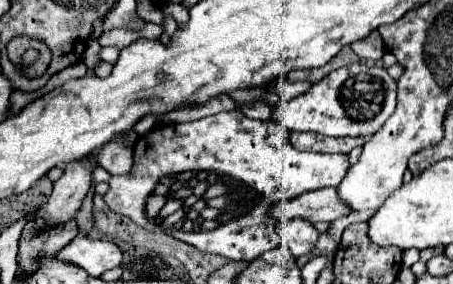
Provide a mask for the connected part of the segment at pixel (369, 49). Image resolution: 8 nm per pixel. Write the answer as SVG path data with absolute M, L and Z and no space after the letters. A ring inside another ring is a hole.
M376 31L376 33L372 33L372 35L368 35L368 39L364 39L364 41L356 41L356 45L350 45L352 47L352 51L360 57L360 59L368 59L368 61L378 61L378 59L382 59L382 55L384 55L384 41L382 41L382 37L380 37L380 33Z

